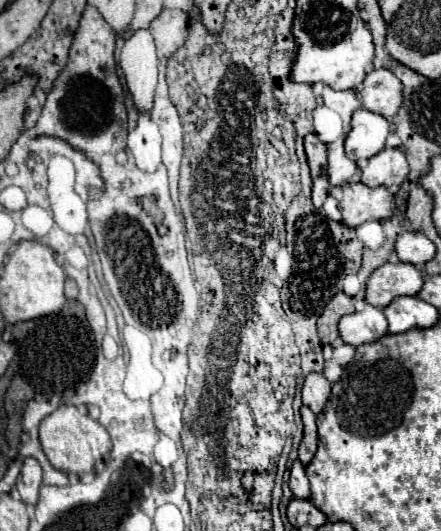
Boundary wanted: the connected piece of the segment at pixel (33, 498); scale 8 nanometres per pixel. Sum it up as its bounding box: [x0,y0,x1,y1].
[16,458,42,504]

